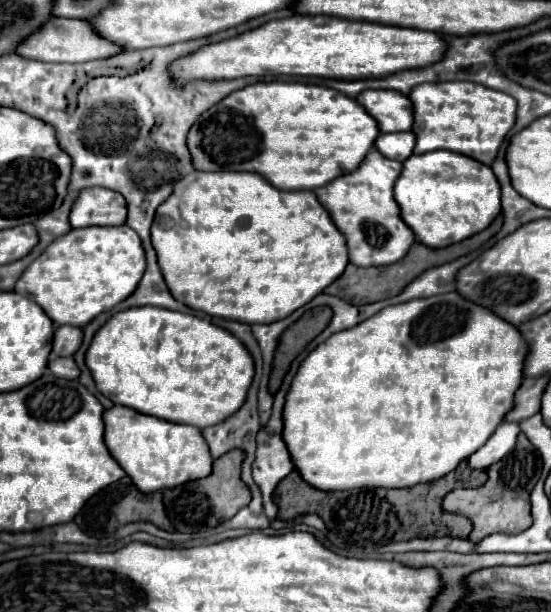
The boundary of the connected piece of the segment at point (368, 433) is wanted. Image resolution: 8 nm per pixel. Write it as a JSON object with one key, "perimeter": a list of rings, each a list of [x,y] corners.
{"perimeter":[[[447,292],[429,298],[415,298],[403,304],[387,306],[377,316],[371,316],[369,320],[357,324],[355,328],[333,334],[303,360],[289,388],[285,410],[283,410],[283,424],[285,424],[283,438],[291,452],[295,468],[299,470],[305,482],[309,482],[319,490],[353,490],[353,488],[377,488],[377,486],[409,488],[415,484],[443,478],[445,474],[453,472],[461,460],[469,458],[475,450],[479,450],[495,432],[495,428],[505,420],[507,412],[513,410],[513,396],[523,380],[521,372],[527,352],[529,346],[525,344],[525,338],[521,336],[517,326],[509,324],[507,320],[501,320],[499,316],[493,316],[493,312],[465,300],[457,292]]]}

